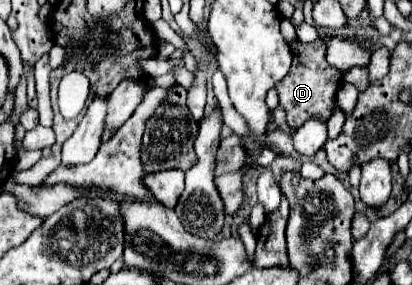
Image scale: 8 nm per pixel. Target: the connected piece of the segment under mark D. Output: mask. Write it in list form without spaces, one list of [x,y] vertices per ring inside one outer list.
[[[293,42],[291,50],[293,50],[291,74],[287,74],[287,78],[283,78],[283,82],[277,84],[277,90],[279,90],[279,104],[287,110],[287,124],[291,128],[299,128],[307,118],[315,114],[323,114],[323,118],[331,116],[343,72],[327,64],[325,42],[317,42],[317,44]]]

